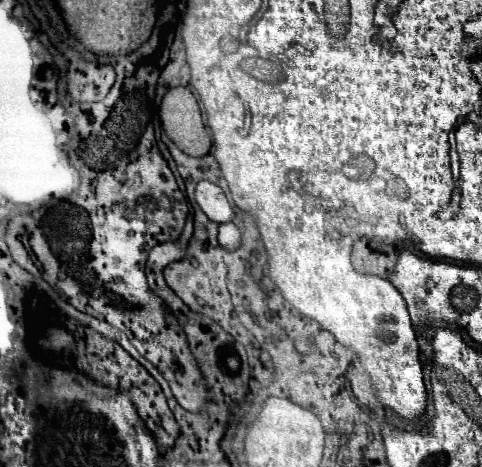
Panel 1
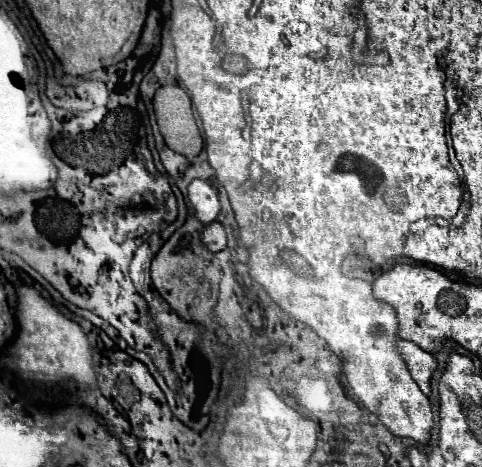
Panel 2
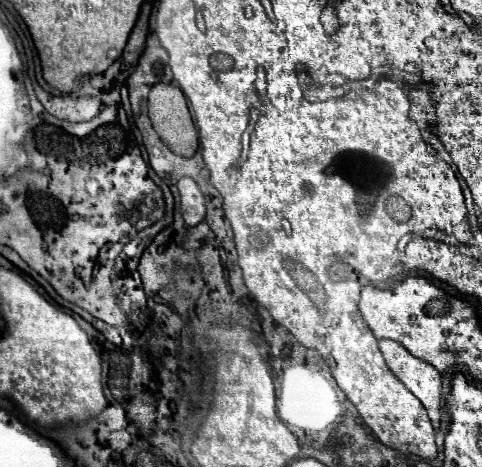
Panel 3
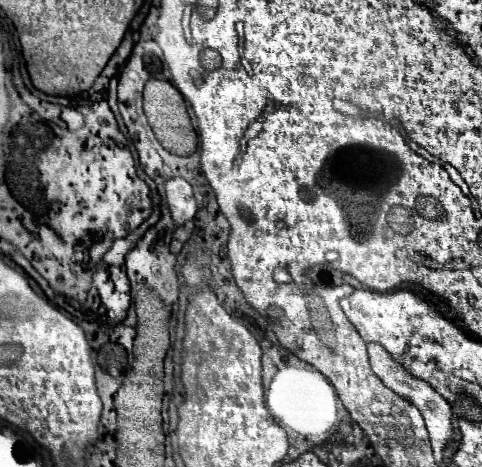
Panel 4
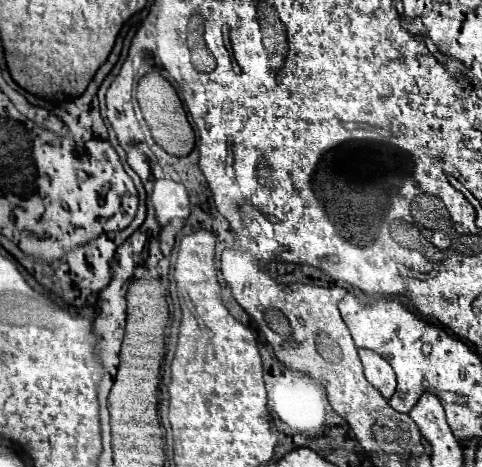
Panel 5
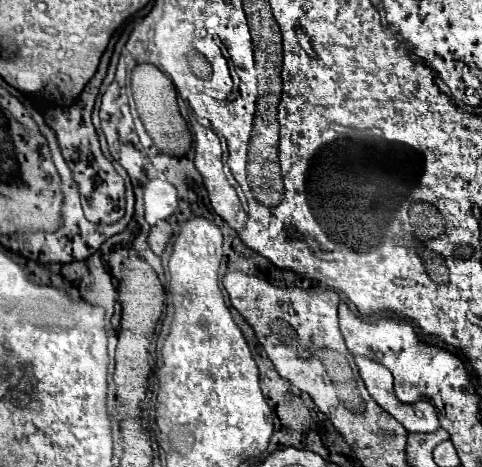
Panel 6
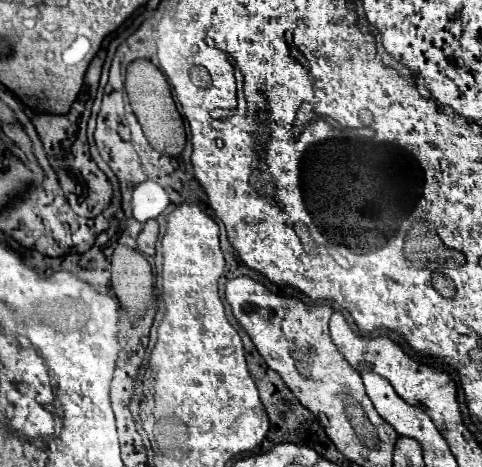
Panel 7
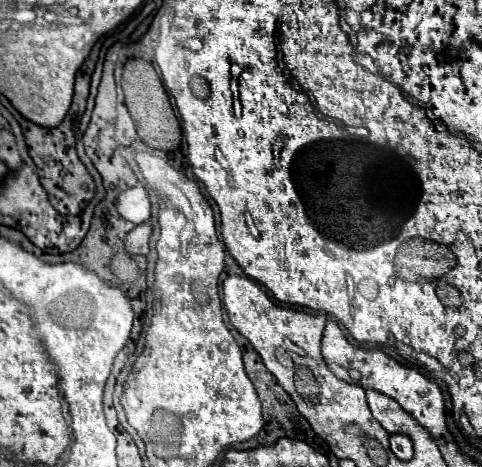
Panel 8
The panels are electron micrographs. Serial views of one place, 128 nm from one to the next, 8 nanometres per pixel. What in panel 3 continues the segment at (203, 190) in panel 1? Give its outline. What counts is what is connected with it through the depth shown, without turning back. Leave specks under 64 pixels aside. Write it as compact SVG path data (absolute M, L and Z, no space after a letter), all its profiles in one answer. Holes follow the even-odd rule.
M180 178L178 180L178 192L180 192L180 212L186 222L186 226L196 226L204 220L206 216L206 206L204 206L204 194L196 186L192 178Z

